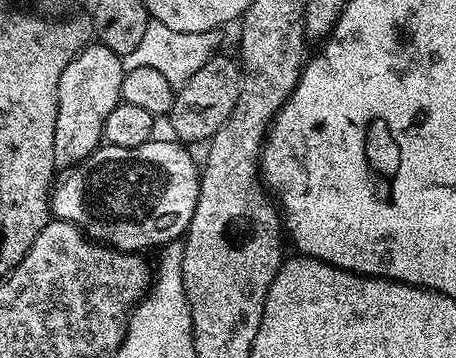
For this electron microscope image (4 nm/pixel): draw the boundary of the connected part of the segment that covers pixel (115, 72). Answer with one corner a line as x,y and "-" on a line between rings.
97,42
87,44
83,52
76,54
76,58
72,58
68,66
64,66
64,74
60,74
58,87
54,143
54,162
59,169
73,168
103,143
104,122
122,99
122,74
122,57
108,50
108,46

